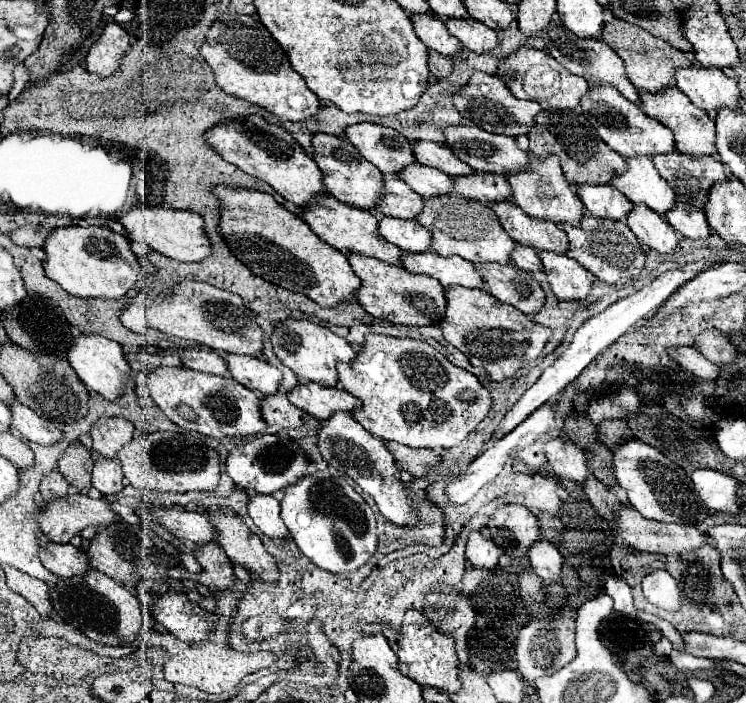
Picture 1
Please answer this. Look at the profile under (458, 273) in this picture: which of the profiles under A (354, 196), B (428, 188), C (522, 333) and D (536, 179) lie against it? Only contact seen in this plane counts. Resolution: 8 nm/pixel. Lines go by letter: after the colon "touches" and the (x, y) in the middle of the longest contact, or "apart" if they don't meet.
A: apart
B: apart
C: touches (467, 287)
D: apart

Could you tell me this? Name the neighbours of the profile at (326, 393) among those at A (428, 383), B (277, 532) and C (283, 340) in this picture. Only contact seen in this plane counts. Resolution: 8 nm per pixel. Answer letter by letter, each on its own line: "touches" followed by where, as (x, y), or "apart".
A: touches (354, 396)
B: apart
C: touches (319, 384)

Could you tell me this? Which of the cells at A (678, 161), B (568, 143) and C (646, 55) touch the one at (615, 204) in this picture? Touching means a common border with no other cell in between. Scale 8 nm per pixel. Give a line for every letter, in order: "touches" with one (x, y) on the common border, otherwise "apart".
A: apart
B: touches (593, 184)
C: apart

